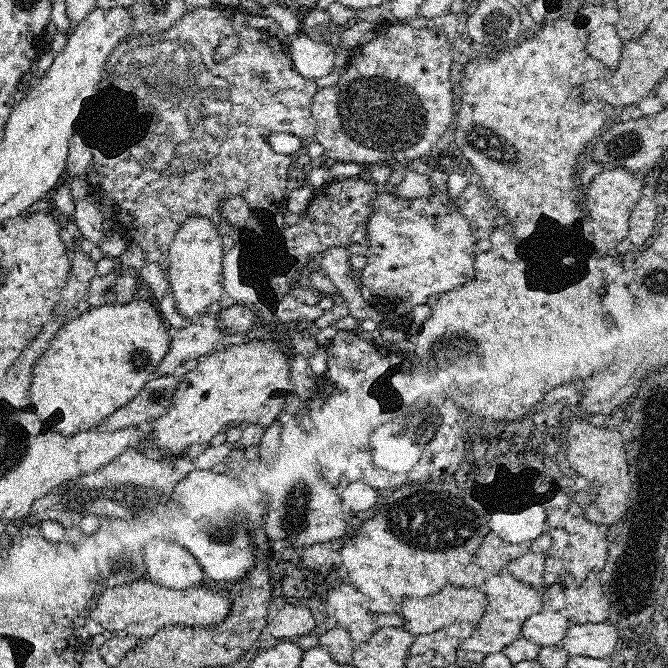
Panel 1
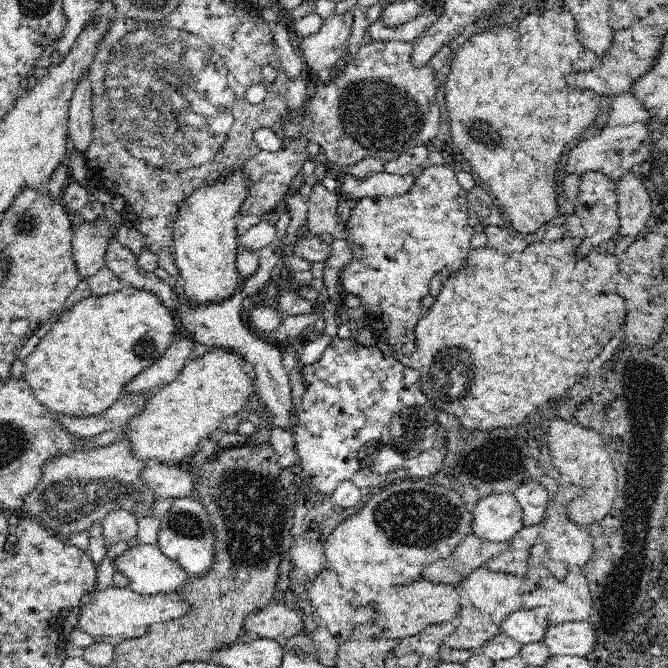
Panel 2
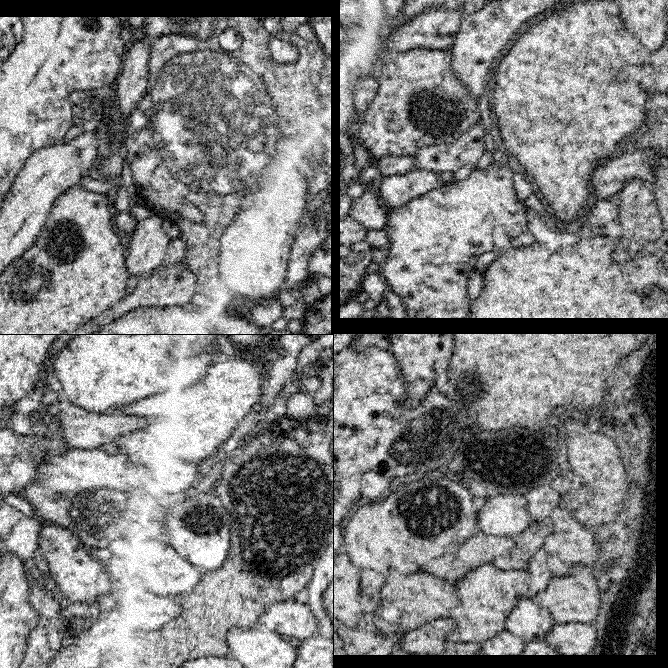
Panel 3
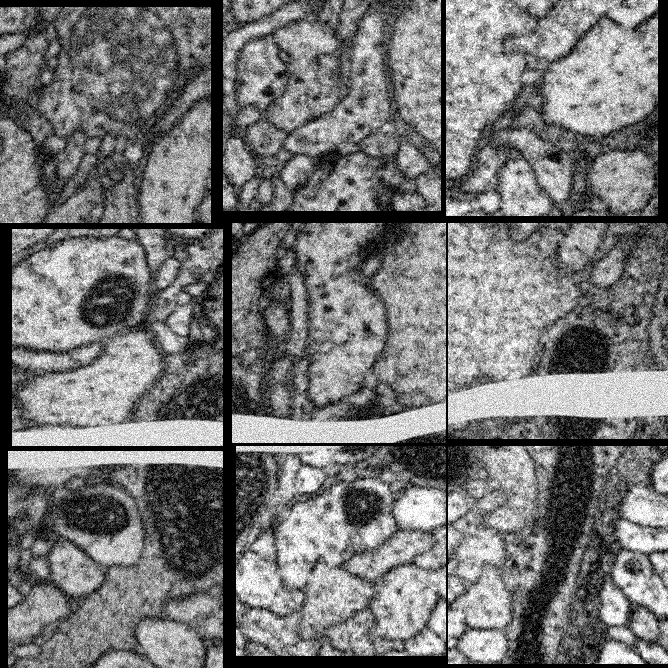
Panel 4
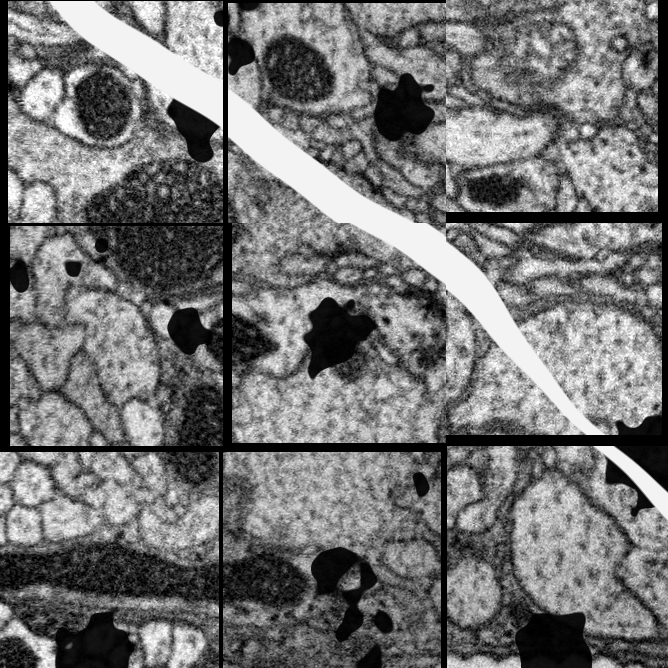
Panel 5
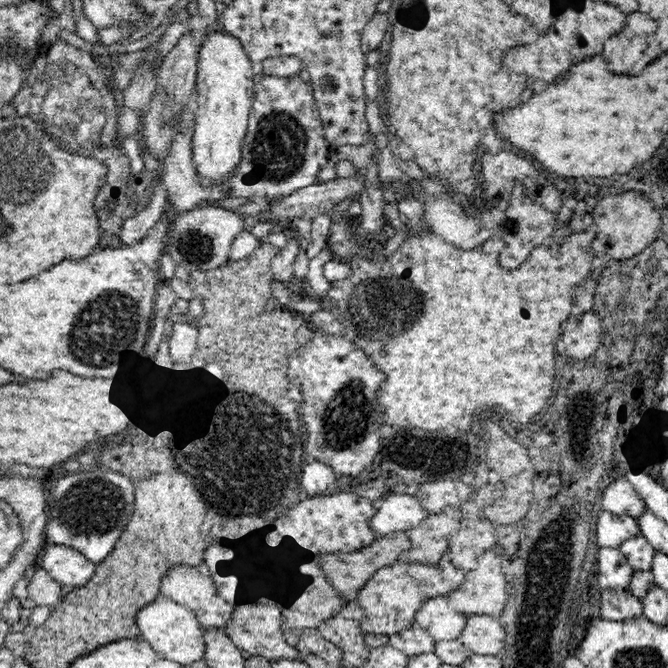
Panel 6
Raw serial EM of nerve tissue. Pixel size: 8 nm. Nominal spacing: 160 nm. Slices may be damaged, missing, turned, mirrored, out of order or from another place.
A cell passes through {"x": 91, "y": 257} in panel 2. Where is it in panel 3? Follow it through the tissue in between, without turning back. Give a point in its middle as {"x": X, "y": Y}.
{"x": 149, "y": 242}

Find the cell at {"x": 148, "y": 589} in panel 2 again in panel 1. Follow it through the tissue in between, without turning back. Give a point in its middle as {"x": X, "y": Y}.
{"x": 170, "y": 565}

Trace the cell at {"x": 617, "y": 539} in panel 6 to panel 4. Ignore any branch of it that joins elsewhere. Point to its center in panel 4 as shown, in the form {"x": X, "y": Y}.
{"x": 644, "y": 540}

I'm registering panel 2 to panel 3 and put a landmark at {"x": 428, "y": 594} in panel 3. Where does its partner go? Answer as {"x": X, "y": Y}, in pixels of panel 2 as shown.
{"x": 408, "y": 597}

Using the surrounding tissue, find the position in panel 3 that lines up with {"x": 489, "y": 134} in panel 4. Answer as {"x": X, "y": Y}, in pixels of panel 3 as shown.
{"x": 589, "y": 156}

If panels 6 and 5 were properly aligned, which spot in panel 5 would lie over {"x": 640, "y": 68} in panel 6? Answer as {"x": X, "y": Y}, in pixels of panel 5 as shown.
{"x": 617, "y": 566}

